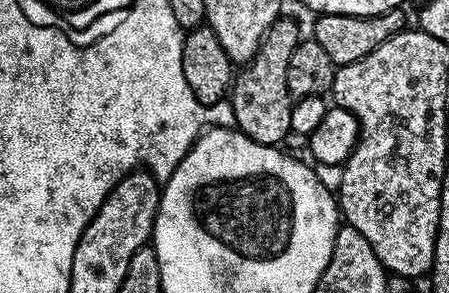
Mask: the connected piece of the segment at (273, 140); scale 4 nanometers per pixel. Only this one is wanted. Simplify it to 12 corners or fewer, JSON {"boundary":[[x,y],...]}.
{"boundary":[[276,18],[230,91],[235,129],[263,146],[292,134],[286,68],[300,26]]}

